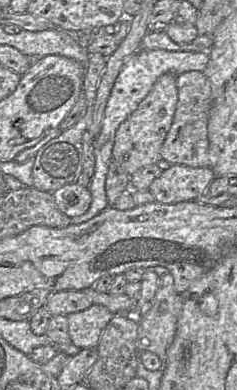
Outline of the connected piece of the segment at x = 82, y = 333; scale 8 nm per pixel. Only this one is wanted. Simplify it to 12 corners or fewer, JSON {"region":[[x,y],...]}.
{"region":[[100,304],[67,315],[72,344],[96,347],[114,314]]}

